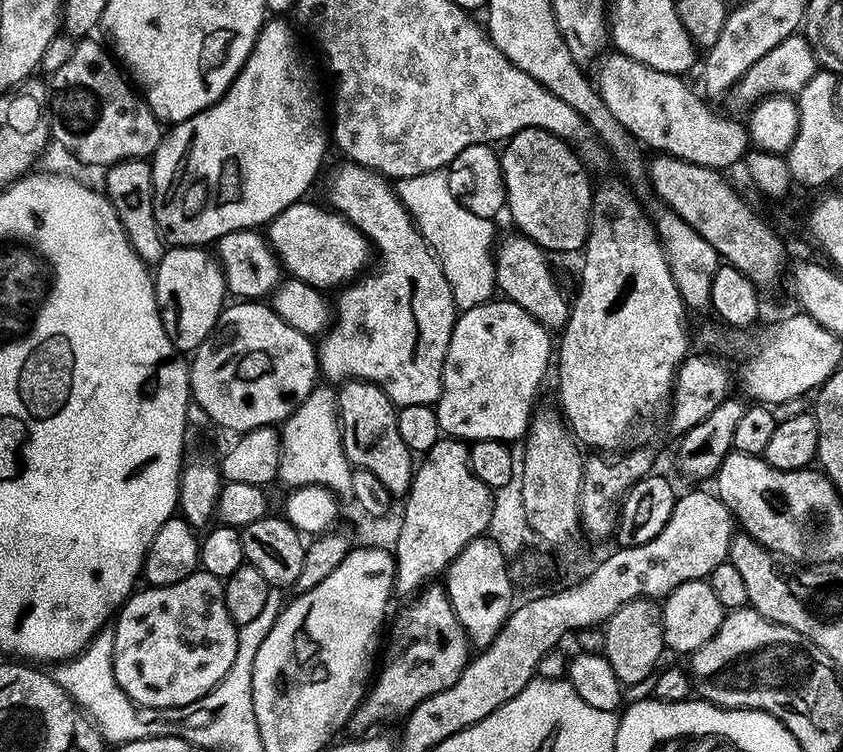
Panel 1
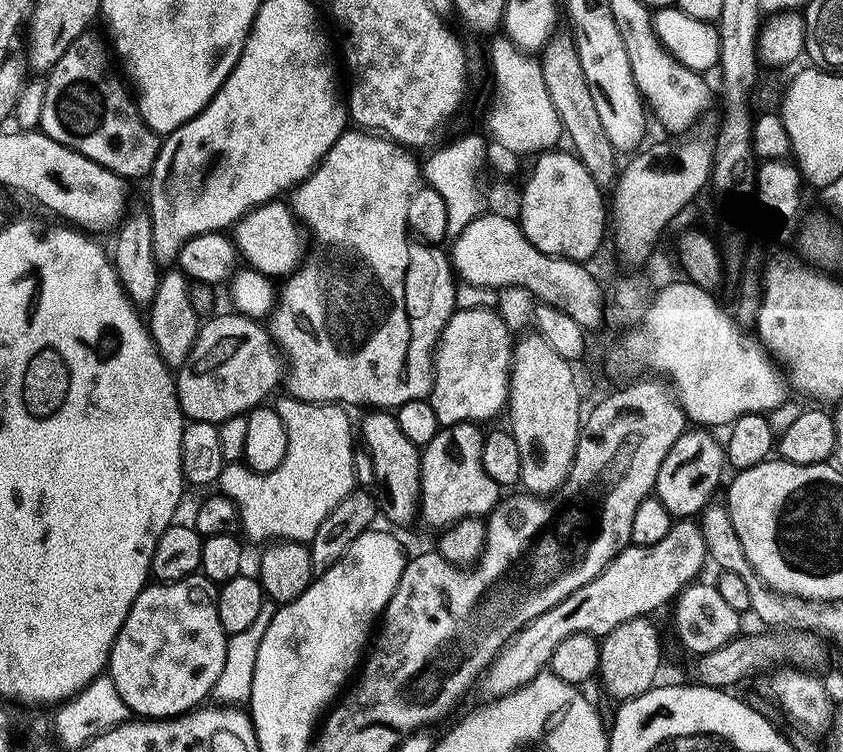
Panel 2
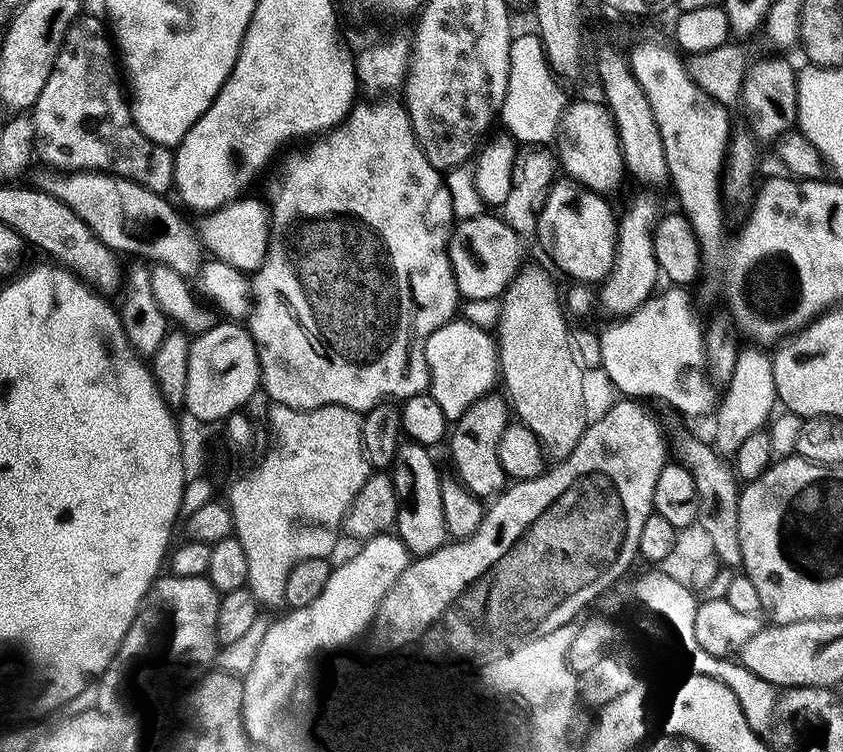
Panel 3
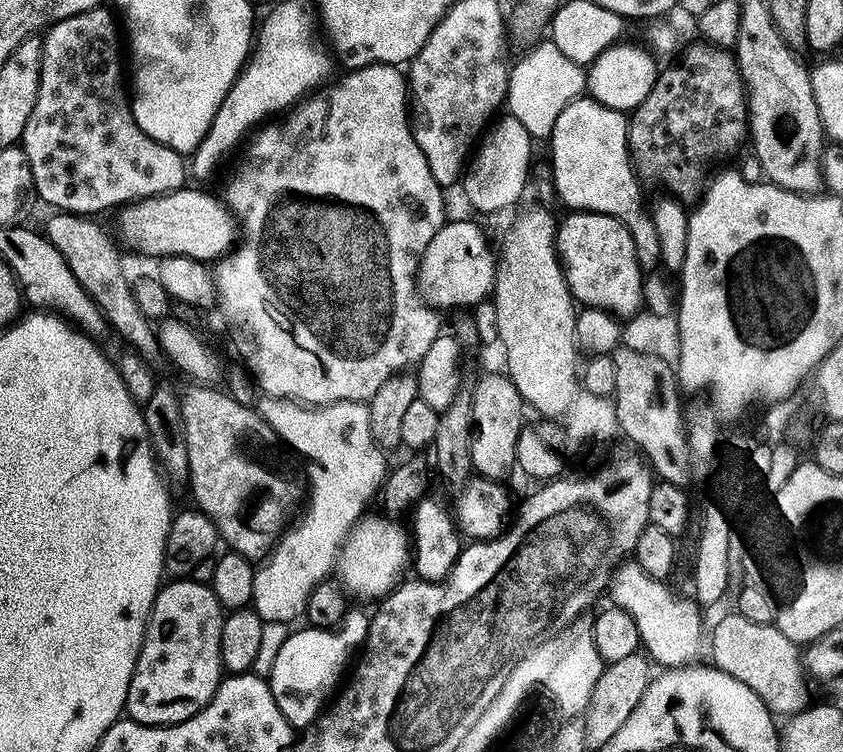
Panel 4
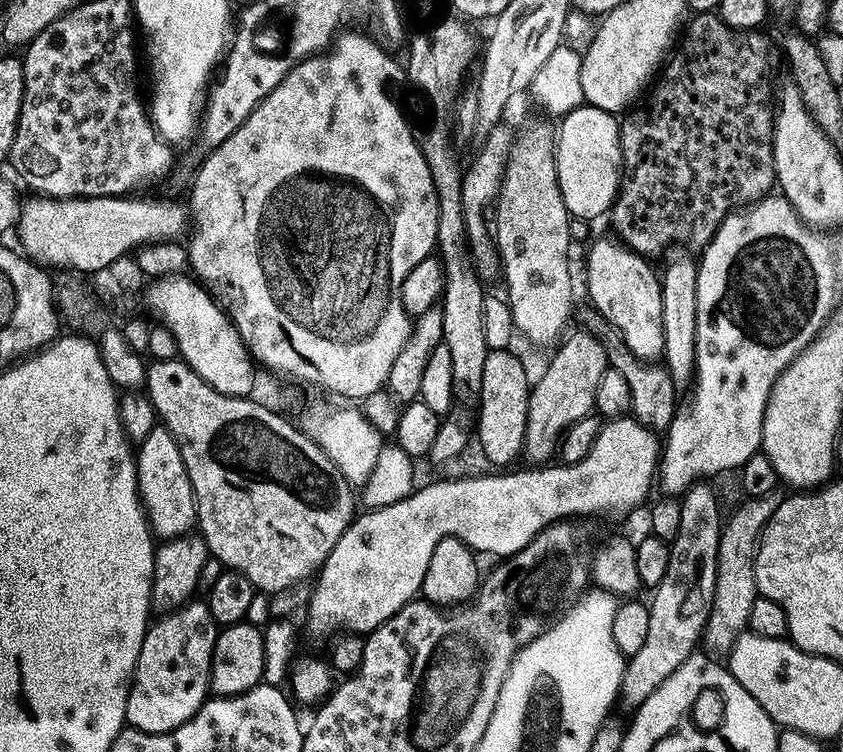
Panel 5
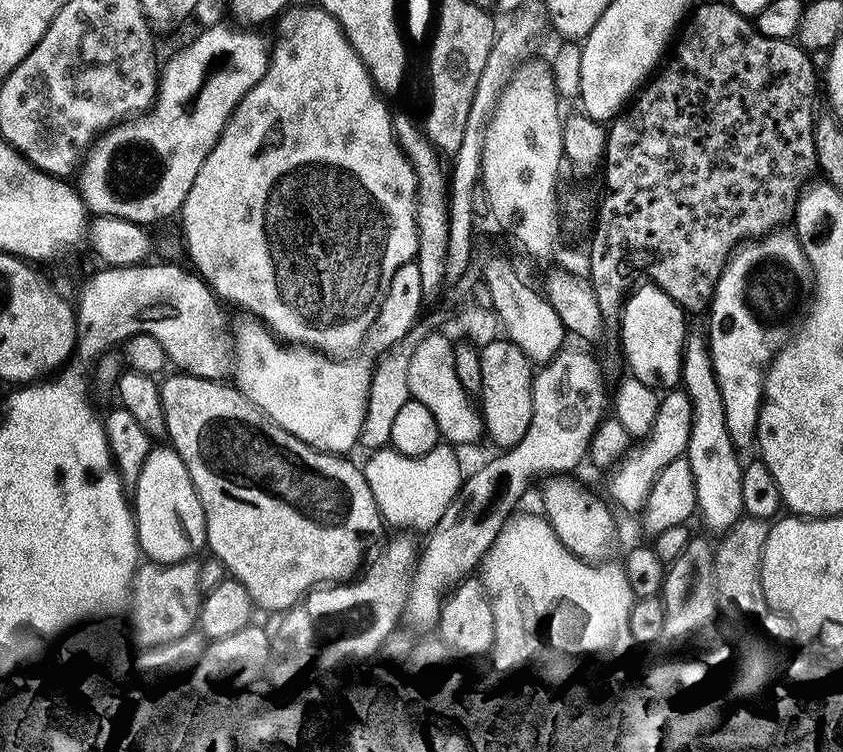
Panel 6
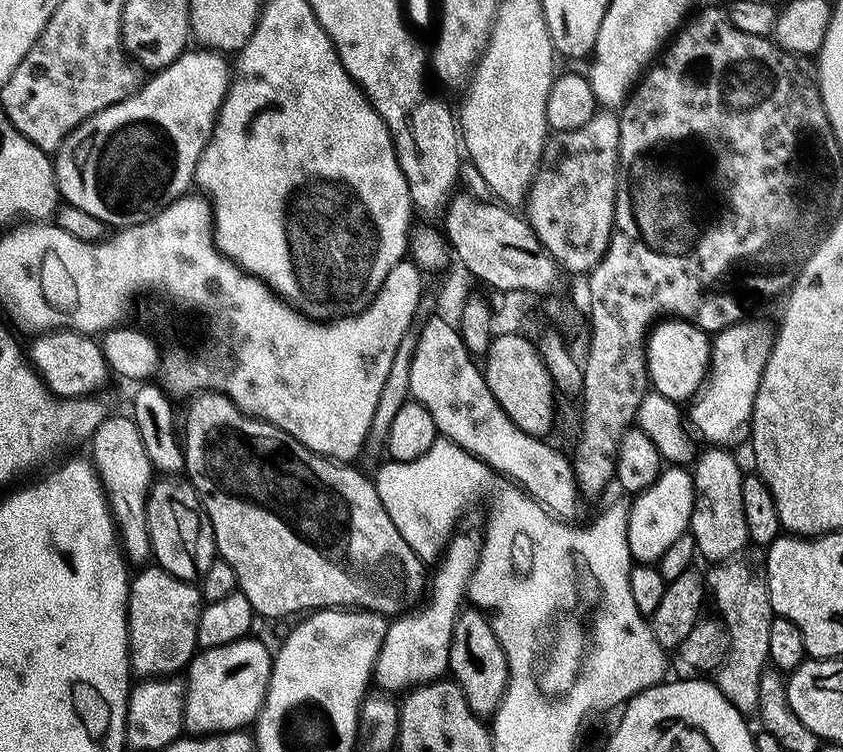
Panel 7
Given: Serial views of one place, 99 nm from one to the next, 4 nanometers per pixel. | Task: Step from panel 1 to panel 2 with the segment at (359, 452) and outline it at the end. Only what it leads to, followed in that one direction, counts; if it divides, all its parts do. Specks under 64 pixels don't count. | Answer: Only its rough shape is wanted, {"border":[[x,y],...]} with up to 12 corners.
{"border":[[388,410],[358,436],[374,462],[378,508],[408,526],[420,507],[421,449]]}

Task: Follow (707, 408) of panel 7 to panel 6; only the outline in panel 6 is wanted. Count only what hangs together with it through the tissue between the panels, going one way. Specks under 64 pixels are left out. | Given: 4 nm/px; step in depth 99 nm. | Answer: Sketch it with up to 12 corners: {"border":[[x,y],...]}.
{"border":[[679,395],[659,401],[648,435],[612,465],[608,496],[639,513],[654,478],[688,450]]}

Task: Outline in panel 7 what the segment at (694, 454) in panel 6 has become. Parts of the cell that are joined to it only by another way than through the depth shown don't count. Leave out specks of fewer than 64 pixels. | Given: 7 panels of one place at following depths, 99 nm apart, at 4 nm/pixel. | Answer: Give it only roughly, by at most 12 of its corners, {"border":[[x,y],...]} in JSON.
{"border":[[708,446],[691,469],[690,531],[708,562],[739,557],[750,541],[745,469]]}

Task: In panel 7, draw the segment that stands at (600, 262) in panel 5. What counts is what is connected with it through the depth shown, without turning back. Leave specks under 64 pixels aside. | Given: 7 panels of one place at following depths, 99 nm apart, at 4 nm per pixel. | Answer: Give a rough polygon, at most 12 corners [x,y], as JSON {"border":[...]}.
{"border":[[664,318],[648,333],[651,387],[691,401],[712,359],[709,333]]}

